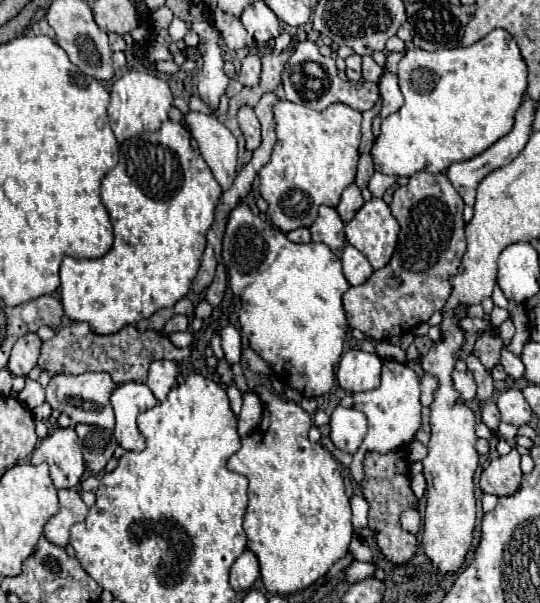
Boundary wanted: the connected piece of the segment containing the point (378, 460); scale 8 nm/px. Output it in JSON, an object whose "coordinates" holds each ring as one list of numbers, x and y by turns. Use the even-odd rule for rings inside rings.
{"coordinates":[[404,448,392,450,388,454,368,452,364,456,364,498,370,504,370,528,378,530,378,546,382,554,394,564,406,564,418,546,418,540,410,532,402,532,400,528,400,514,408,508,416,508,418,500,410,488,410,472,408,472,408,454]]}

